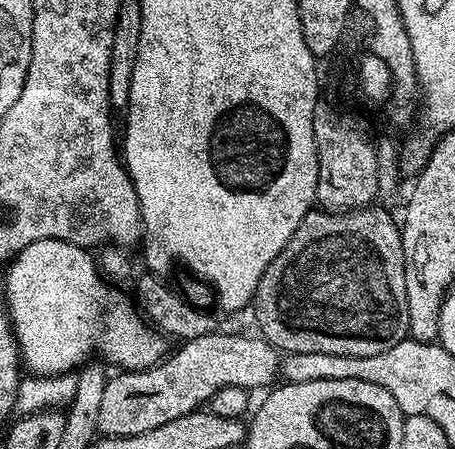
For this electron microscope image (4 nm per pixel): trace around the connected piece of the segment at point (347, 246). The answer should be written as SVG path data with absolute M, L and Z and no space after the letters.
M378 206L354 212L311 210L302 219L284 250L259 278L251 312L257 315L260 335L282 353L383 354L409 336L405 255L398 221Z

